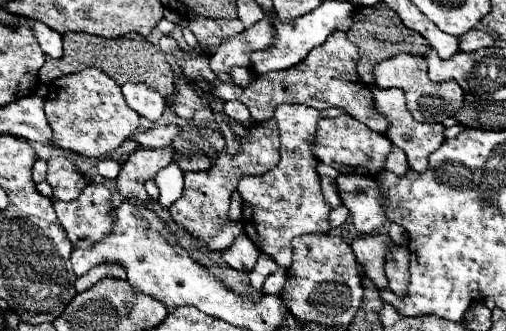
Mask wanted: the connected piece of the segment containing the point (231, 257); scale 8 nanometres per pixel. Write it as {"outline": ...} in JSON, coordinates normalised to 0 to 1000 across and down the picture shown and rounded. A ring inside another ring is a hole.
{"outline":[[[474,707],[447,755],[439,755],[439,779],[464,816],[492,825],[500,816],[512,764],[516,764],[512,749],[506,749],[498,731],[486,731],[486,713]]]}

